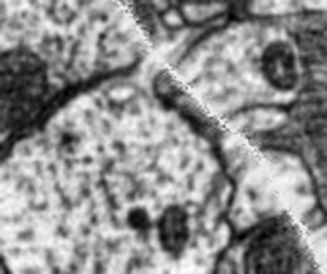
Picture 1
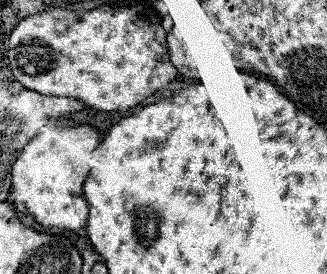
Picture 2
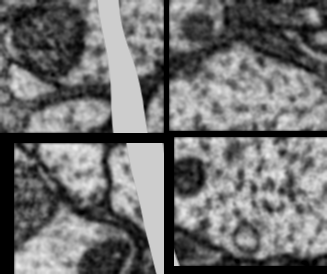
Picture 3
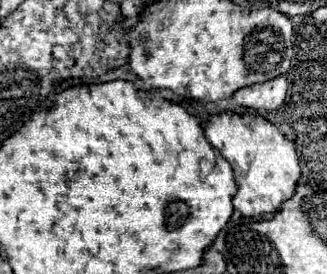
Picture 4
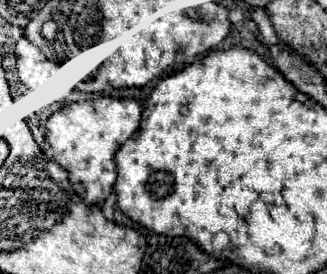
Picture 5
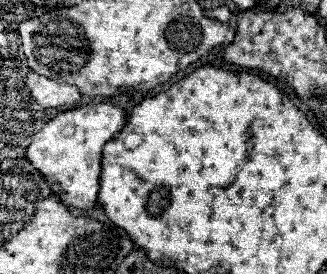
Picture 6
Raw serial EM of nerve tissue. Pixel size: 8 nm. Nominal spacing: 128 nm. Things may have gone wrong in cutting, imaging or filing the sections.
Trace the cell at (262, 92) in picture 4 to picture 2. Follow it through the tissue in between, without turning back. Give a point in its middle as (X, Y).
(34, 105)

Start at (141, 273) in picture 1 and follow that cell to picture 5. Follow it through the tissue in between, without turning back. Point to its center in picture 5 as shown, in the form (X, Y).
(226, 150)

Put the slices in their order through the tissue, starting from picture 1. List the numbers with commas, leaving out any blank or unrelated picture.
1, 2, 4, 6, 3, 5

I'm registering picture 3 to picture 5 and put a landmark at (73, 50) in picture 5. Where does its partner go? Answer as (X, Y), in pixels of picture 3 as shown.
(60, 55)

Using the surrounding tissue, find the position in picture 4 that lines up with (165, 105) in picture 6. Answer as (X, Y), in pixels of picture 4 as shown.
(159, 105)

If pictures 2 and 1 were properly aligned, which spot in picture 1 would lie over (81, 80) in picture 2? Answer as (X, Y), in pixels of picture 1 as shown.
(236, 85)

